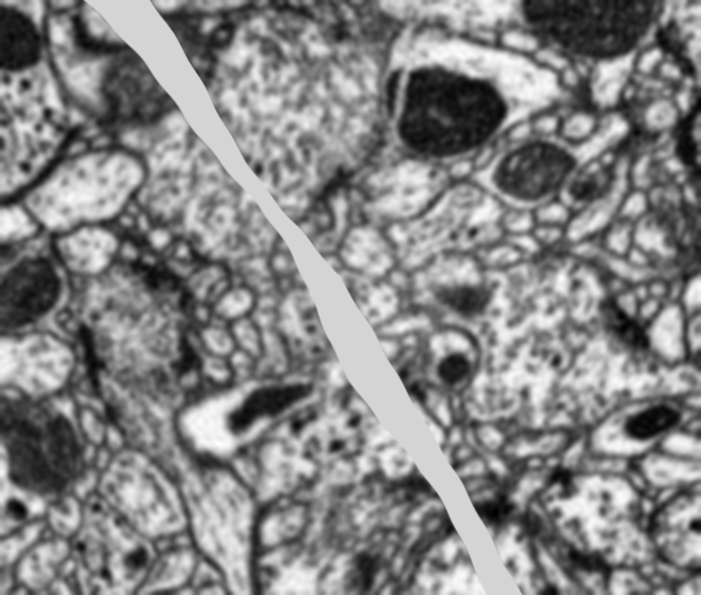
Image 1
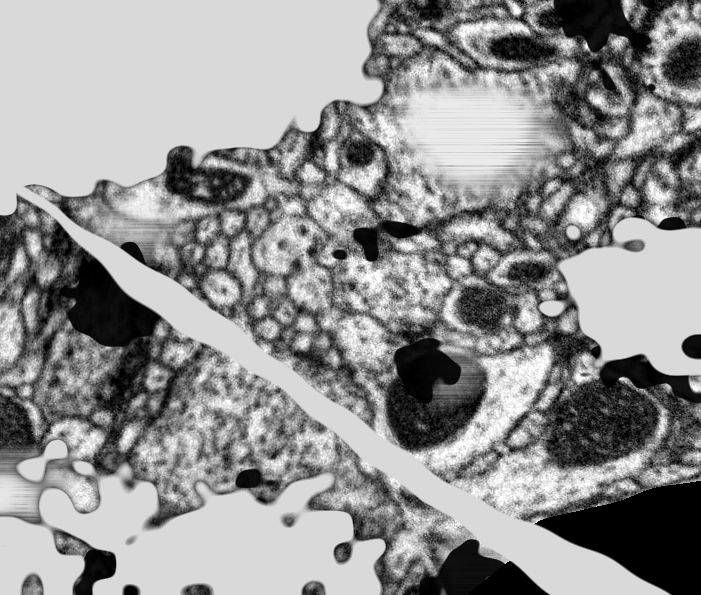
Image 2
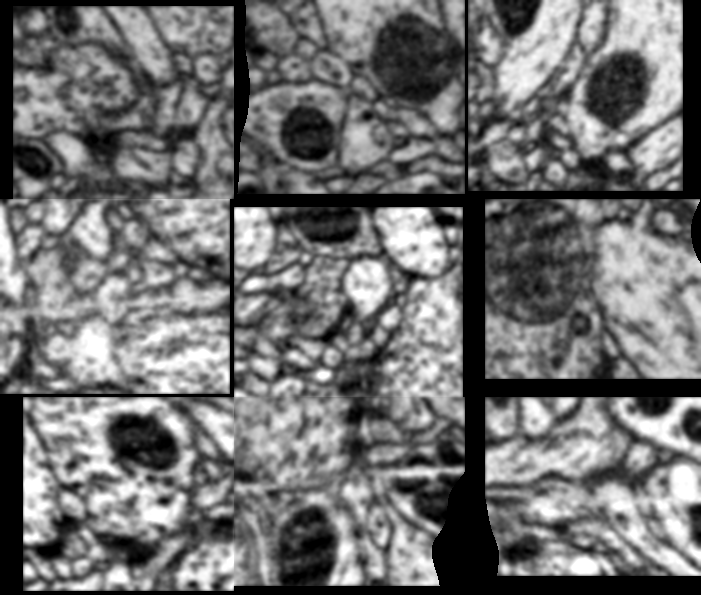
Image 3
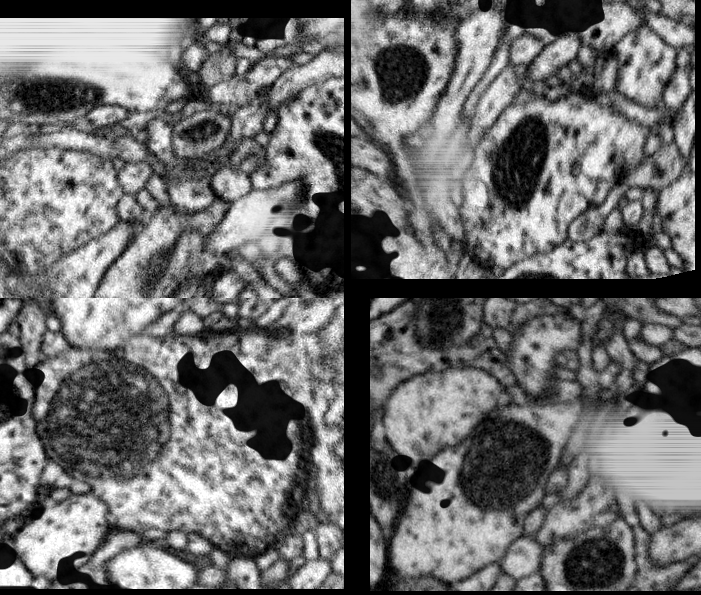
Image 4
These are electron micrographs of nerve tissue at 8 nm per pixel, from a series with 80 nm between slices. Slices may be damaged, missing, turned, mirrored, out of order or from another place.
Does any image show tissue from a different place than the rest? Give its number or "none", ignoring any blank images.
none

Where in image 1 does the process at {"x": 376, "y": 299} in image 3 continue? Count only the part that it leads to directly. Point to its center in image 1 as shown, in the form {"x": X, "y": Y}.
{"x": 87, "y": 249}

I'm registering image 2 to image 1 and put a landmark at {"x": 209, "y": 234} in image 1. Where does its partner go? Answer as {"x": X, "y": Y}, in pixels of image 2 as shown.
{"x": 186, "y": 399}

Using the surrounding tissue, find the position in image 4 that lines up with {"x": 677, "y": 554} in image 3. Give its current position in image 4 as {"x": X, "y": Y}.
{"x": 437, "y": 108}

